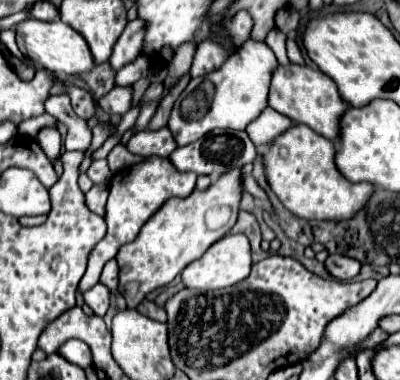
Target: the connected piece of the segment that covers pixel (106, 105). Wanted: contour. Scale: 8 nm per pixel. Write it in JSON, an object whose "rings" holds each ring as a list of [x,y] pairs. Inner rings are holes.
{"rings":[[[114,86],[114,90],[110,90],[104,98],[98,100],[98,106],[106,112],[106,114],[126,114],[132,108],[132,94],[134,88],[120,88]]]}

